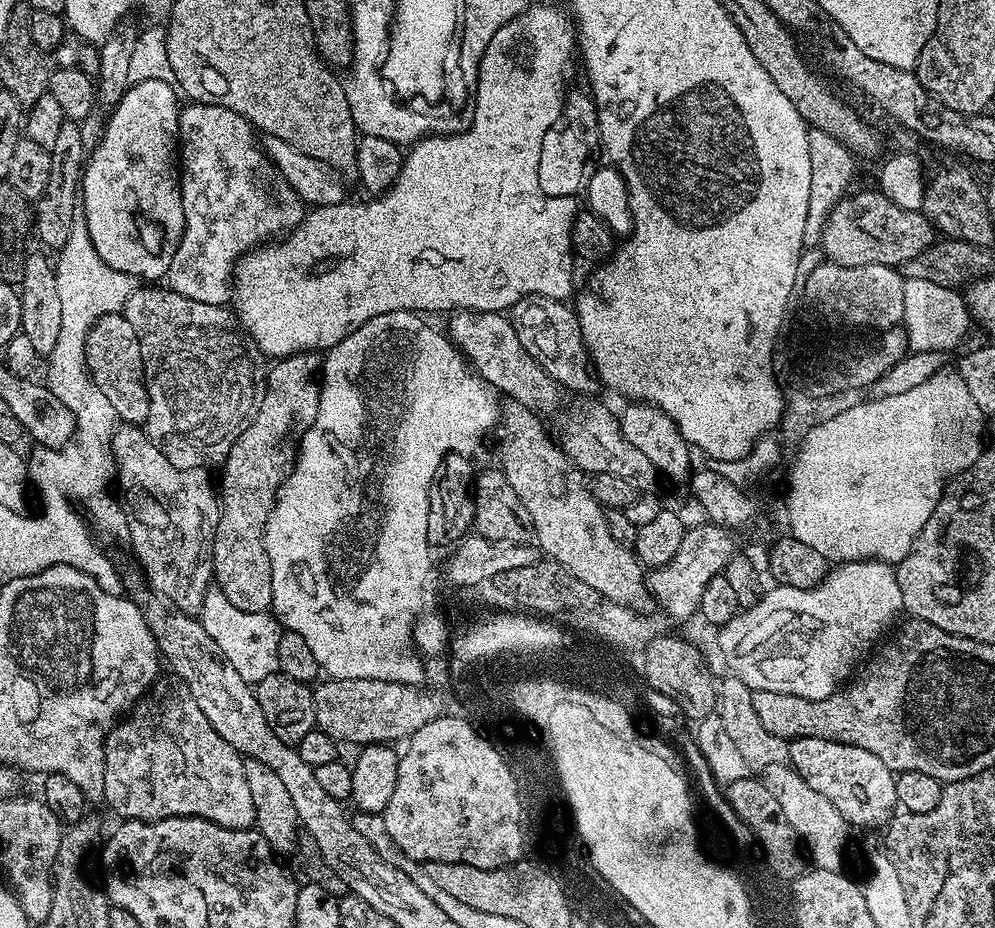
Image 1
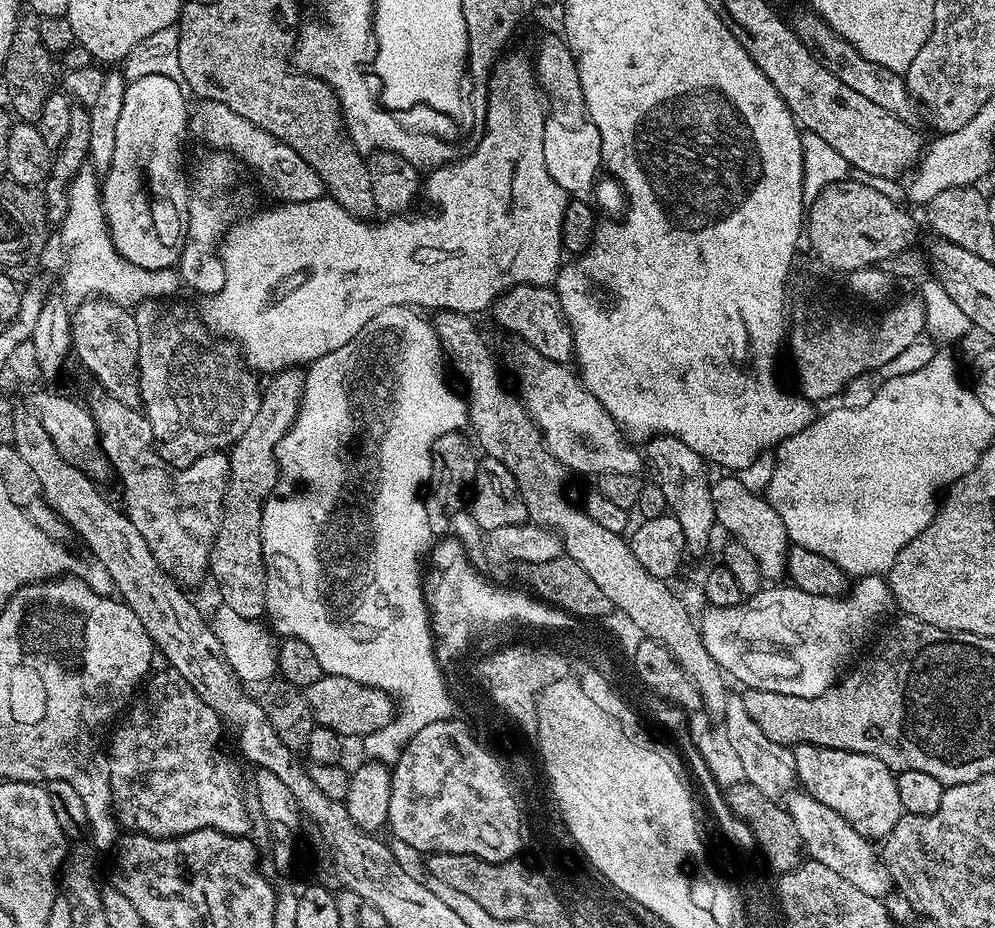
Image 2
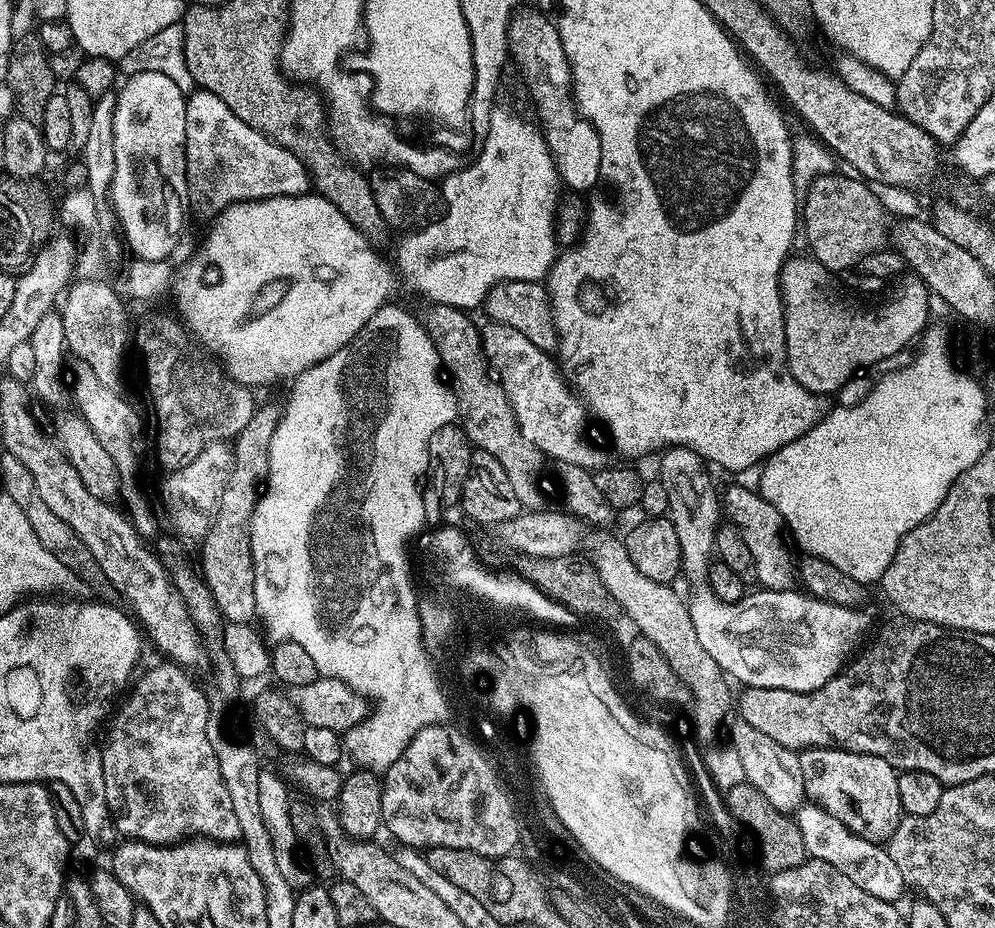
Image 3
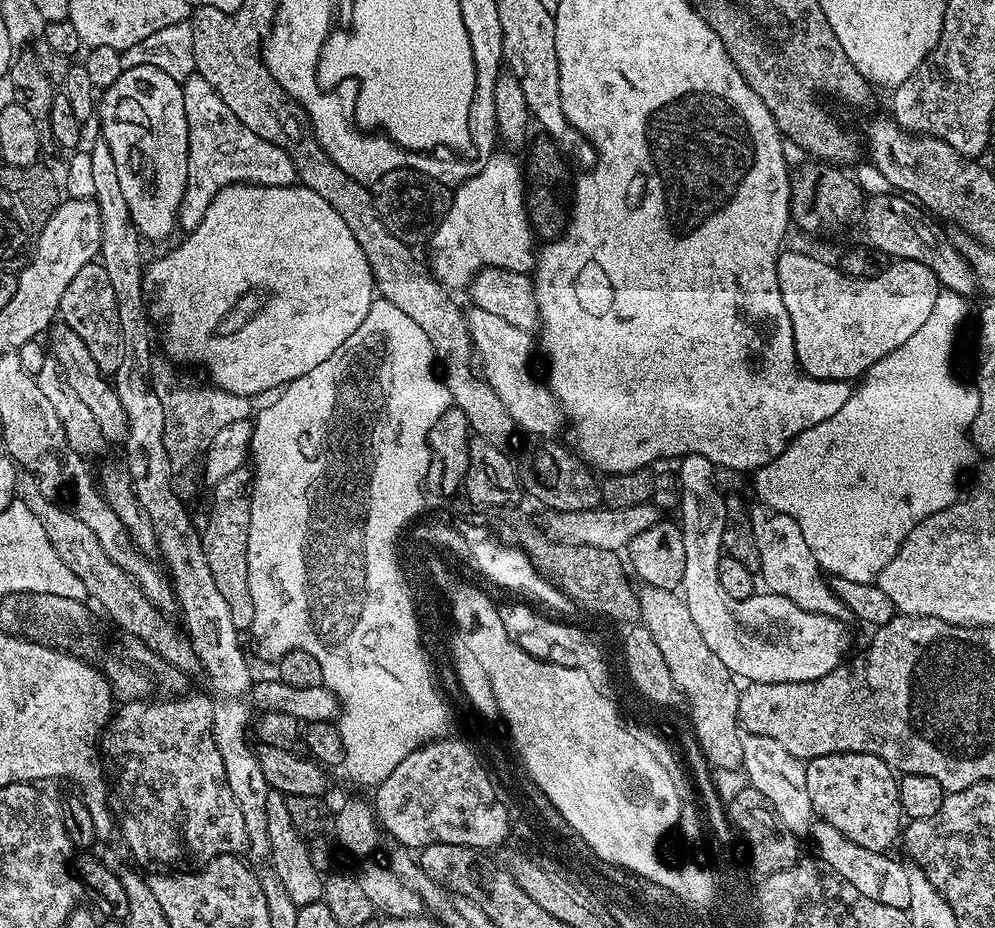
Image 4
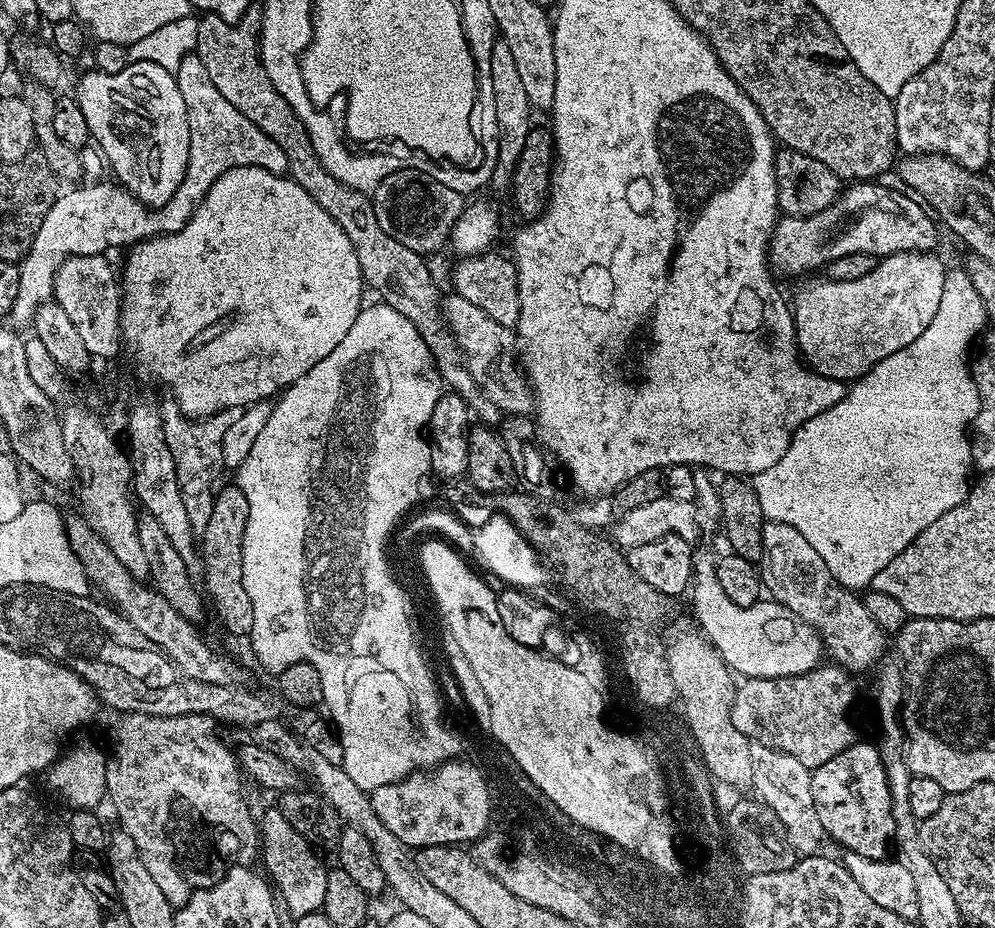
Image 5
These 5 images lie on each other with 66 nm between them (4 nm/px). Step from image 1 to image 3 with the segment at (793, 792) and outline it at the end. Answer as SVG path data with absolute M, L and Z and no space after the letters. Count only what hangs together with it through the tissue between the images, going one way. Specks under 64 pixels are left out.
M808 802L794 814L798 830L802 830L802 842L806 842L806 850L813 860L830 862L834 870L842 870L854 886L862 886L866 894L874 894L874 898L882 898L893 902L906 891L902 878L902 870L894 866L894 858L890 858L887 847L870 842L858 834L854 834L834 814L826 814L826 810L815 802Z

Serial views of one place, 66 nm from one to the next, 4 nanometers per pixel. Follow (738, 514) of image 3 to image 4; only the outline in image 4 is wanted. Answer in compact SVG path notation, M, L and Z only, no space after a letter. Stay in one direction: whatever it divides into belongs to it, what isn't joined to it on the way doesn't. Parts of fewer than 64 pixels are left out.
M756 506L756 509L753 507L750 515L754 542L758 546L760 555L758 576L763 587L769 593L788 598L802 610L847 621L850 616L848 607L834 594L829 577L814 558L814 554L810 554L810 546L806 546L806 538L802 538L802 530L798 530L798 522L794 522L794 518L786 514L776 512L773 508L763 506Z

